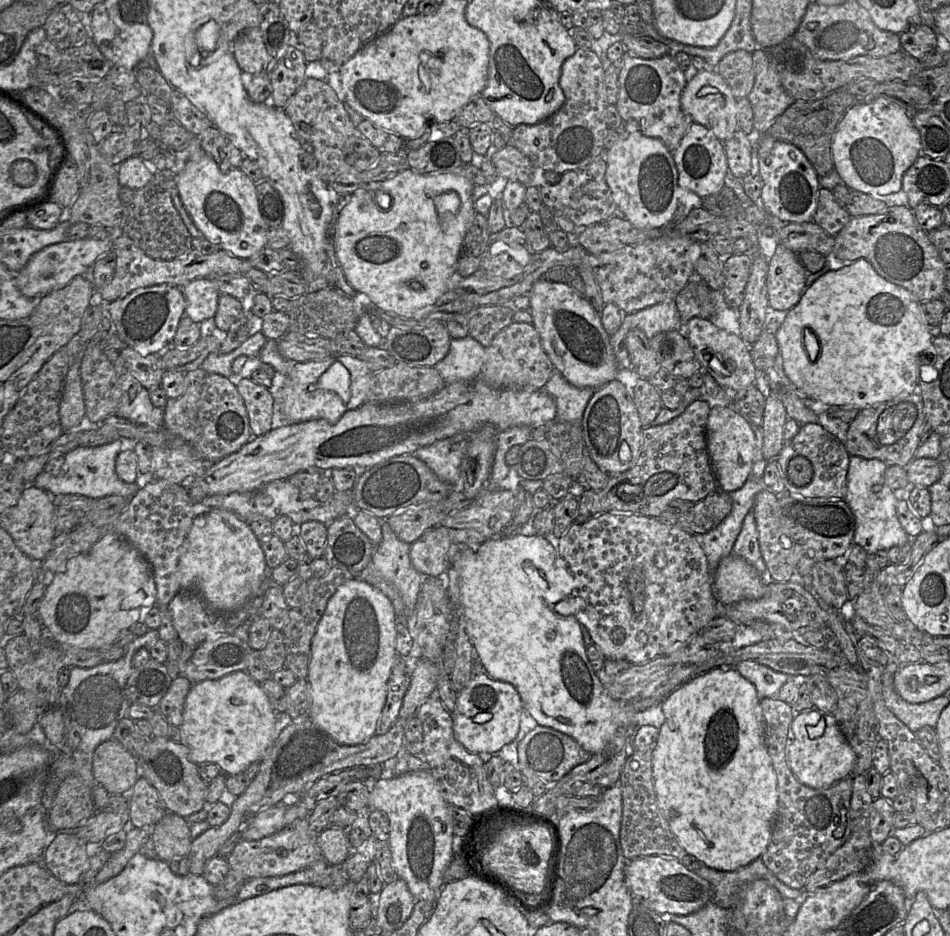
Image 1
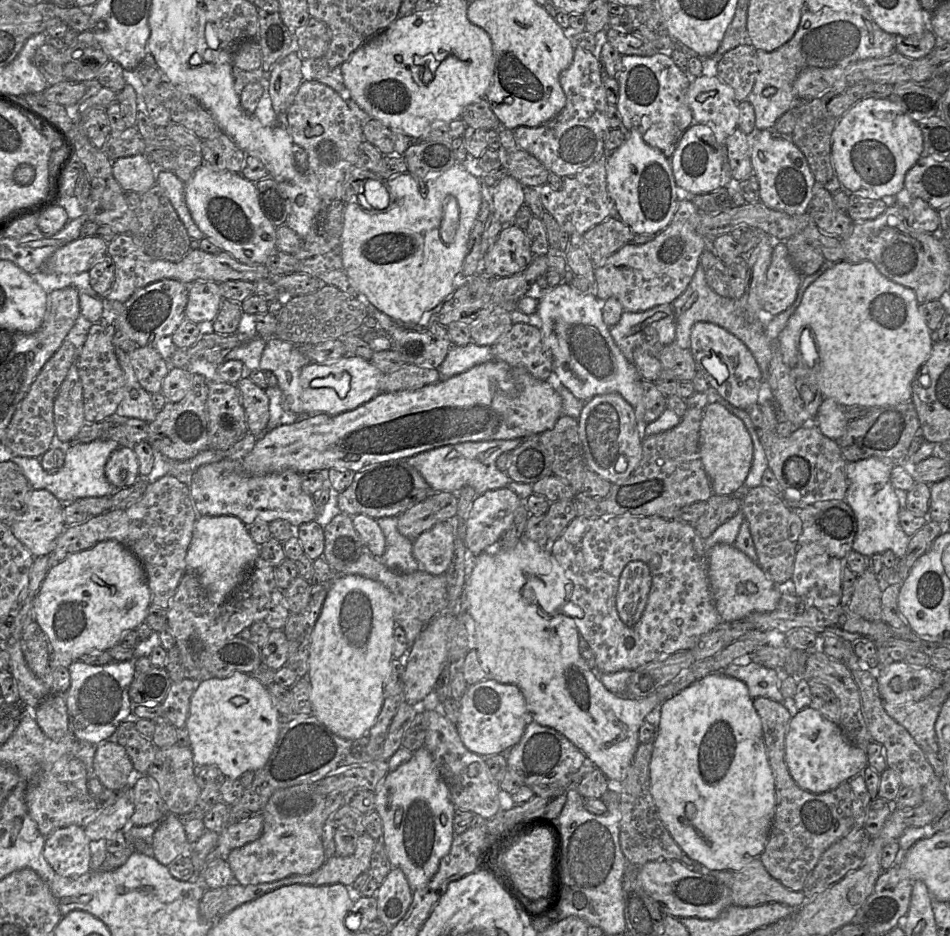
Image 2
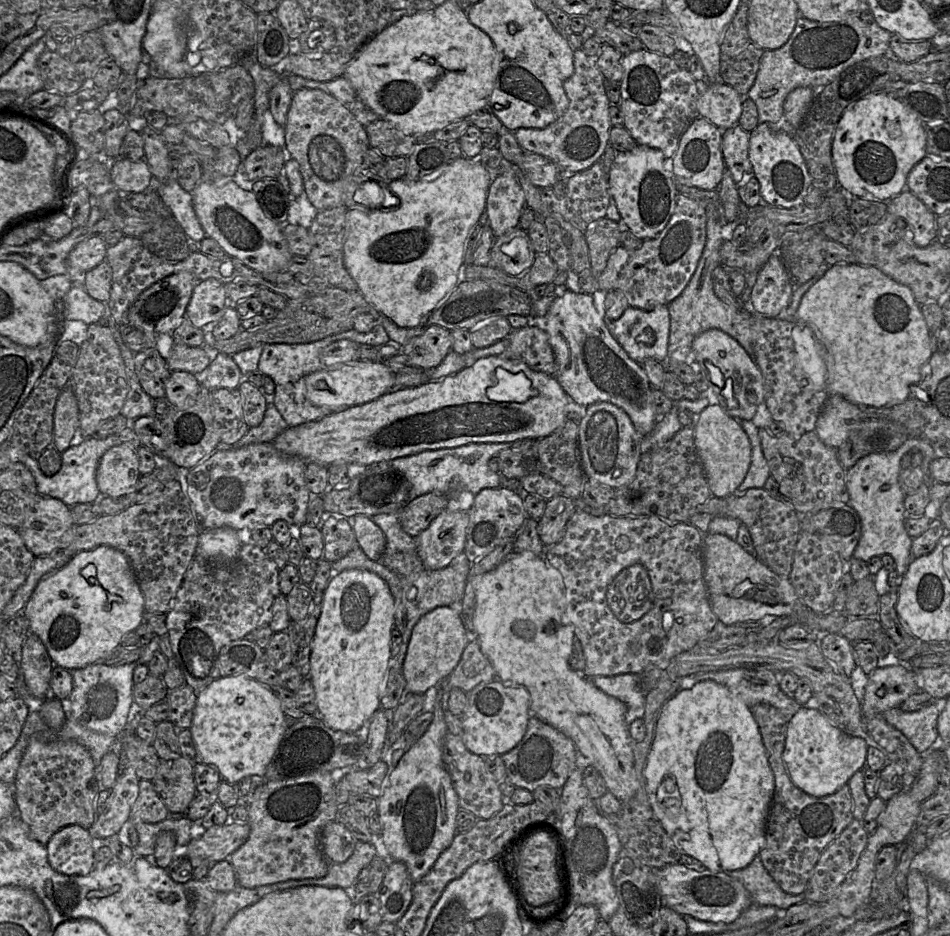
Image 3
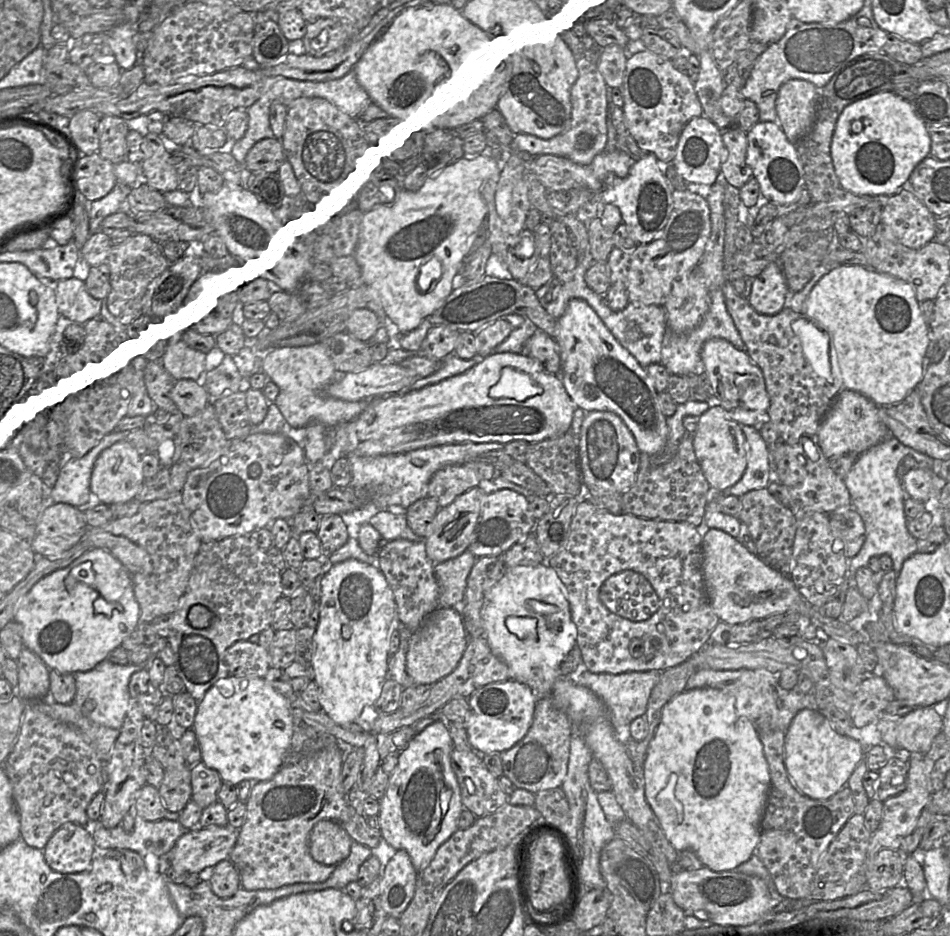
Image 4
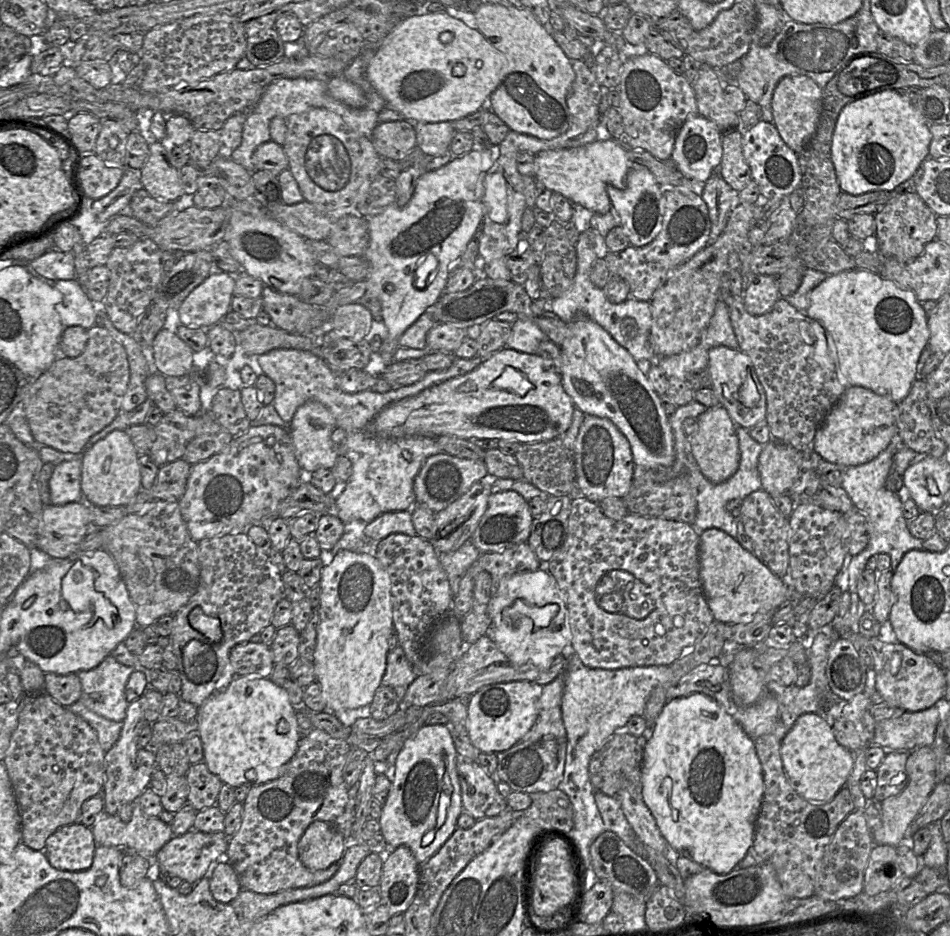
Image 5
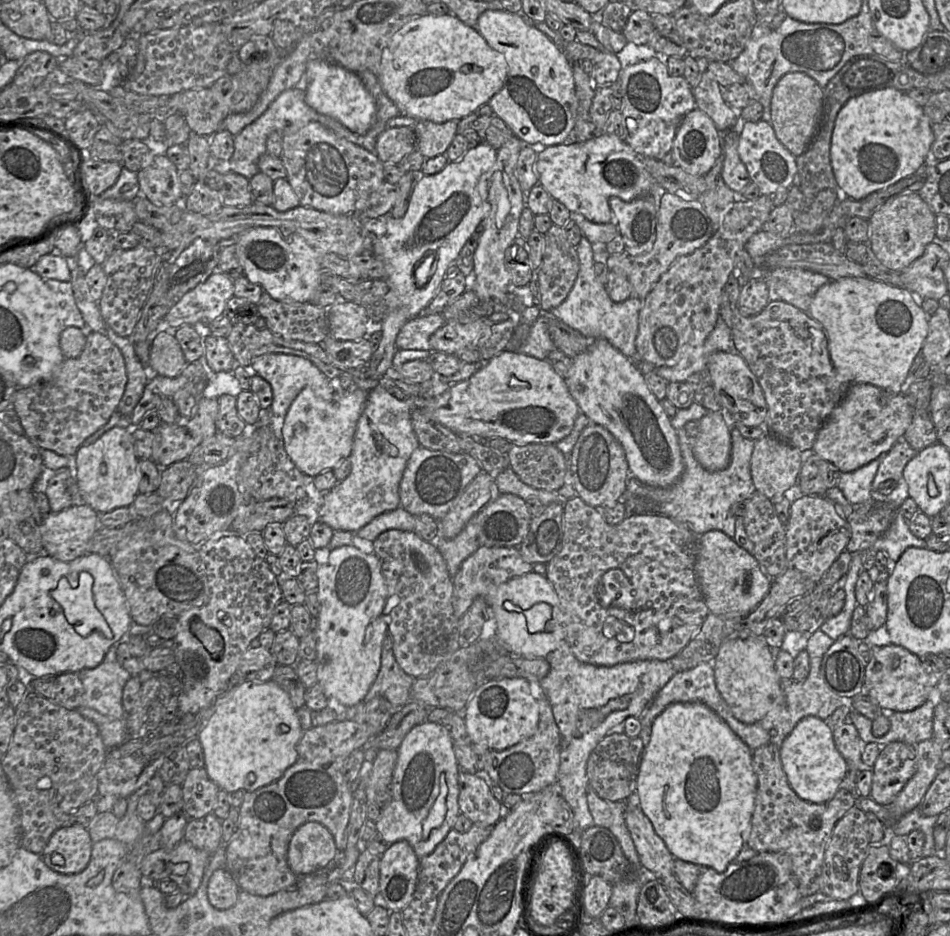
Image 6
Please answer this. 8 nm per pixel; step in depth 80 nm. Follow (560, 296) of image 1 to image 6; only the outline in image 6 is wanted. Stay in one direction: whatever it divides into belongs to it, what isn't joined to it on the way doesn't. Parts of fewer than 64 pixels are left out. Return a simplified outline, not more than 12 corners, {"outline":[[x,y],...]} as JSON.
{"outline":[[593,339],[565,380],[631,476],[680,479],[676,430],[631,359]]}

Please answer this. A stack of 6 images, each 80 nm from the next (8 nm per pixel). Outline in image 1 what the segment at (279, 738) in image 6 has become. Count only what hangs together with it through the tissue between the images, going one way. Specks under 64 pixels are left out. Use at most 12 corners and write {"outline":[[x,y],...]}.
{"outline":[[246,671],[193,683],[189,758],[226,776],[262,761],[275,711]]}

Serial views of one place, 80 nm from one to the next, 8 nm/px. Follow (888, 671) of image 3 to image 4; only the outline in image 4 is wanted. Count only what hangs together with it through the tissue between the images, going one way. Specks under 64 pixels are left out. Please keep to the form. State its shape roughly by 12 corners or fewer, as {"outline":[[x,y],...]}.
{"outline":[[868,673],[849,716],[863,727],[895,700],[883,676]]}

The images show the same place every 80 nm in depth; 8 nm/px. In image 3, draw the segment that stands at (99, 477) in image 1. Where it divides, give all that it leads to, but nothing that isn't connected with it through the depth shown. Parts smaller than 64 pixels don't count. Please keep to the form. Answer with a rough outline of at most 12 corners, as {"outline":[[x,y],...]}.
{"outline":[[114,434],[77,439],[46,476],[37,454],[18,451],[38,493],[68,506],[99,500],[102,456],[121,444]]}

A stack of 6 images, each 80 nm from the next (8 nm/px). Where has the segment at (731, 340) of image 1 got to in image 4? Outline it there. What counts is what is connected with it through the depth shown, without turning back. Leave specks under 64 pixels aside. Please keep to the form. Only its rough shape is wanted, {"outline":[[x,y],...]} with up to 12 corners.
{"outline":[[703,345],[713,394],[734,421],[758,427],[770,399],[746,351]]}

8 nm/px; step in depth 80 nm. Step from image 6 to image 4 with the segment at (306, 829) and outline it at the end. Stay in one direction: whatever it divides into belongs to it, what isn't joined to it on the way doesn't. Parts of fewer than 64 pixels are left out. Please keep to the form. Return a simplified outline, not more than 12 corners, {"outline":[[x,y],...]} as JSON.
{"outline":[[317,822],[308,839],[312,858],[344,861],[352,842],[341,824]]}

